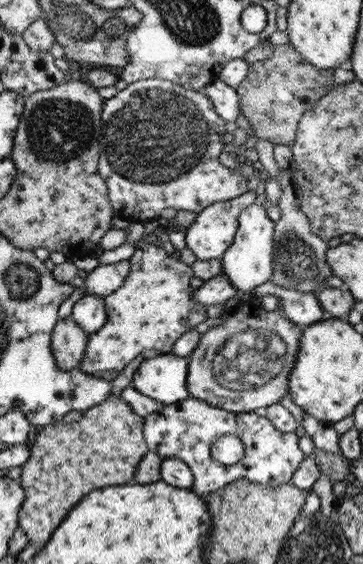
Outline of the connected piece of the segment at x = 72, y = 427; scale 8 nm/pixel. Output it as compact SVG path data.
M111 395L86 411L70 412L59 422L43 426L31 443L29 460L21 466L19 477L25 497L17 513L18 527L27 541L47 544L67 511L89 491L132 481L139 461L148 452L143 427L143 419Z

